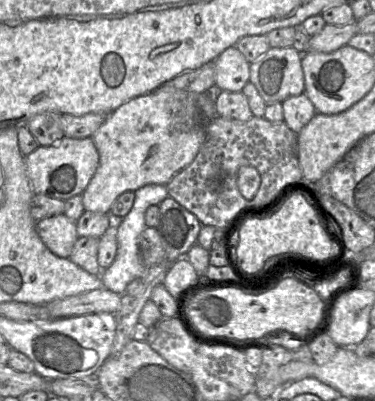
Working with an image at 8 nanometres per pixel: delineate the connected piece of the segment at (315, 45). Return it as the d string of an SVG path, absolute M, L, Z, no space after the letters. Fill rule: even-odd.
M356 21L347 25L328 24L320 33L311 36L309 51L332 53L348 44L349 40L358 34Z

